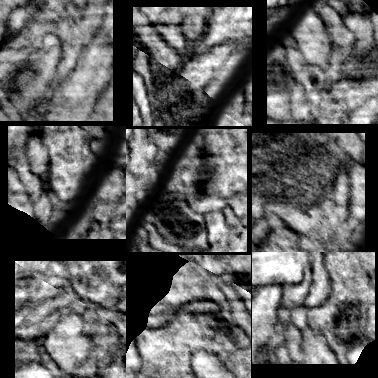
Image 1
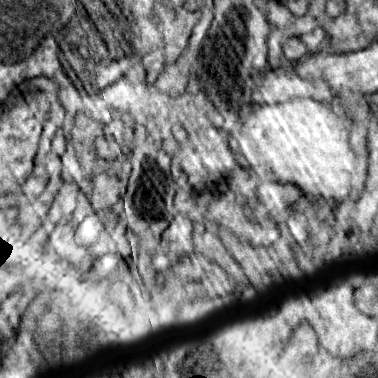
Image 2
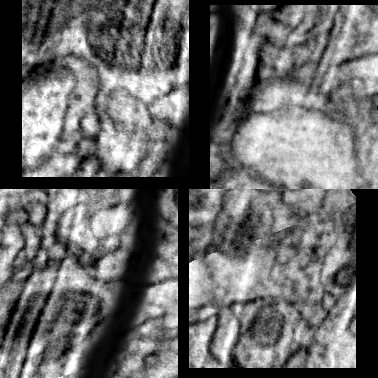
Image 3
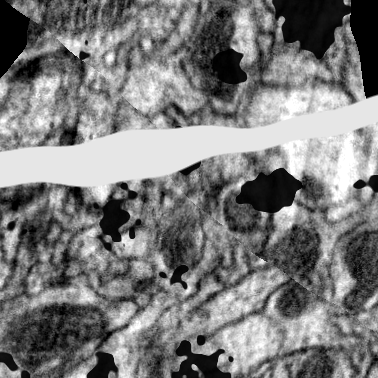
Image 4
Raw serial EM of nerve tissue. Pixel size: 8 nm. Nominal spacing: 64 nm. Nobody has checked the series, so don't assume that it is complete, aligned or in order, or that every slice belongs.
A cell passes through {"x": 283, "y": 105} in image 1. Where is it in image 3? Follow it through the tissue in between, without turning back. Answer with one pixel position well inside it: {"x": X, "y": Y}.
{"x": 240, "y": 196}

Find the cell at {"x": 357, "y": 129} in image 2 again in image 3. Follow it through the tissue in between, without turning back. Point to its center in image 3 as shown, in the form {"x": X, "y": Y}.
{"x": 341, "y": 107}

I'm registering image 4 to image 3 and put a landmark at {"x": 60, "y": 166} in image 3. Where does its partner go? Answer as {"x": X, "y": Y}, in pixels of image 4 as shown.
{"x": 51, "y": 197}

